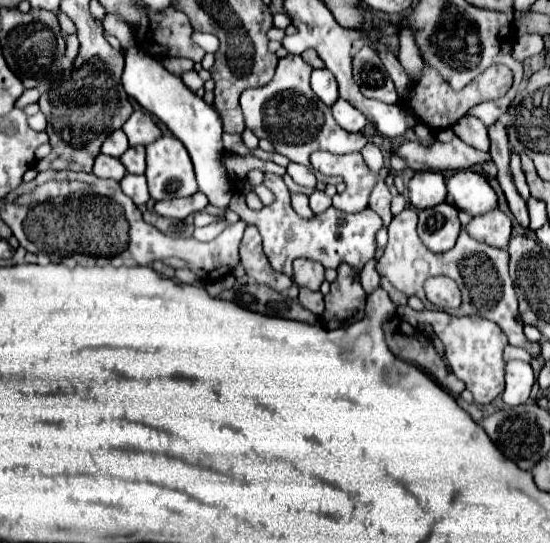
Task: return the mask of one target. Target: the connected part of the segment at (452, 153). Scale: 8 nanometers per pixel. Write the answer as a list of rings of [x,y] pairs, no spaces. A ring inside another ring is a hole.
[[[457,135],[449,143],[435,141],[433,145],[423,145],[419,141],[405,141],[393,151],[399,155],[413,171],[443,171],[443,169],[469,169],[483,161],[489,161],[489,153],[477,151],[463,143]]]

